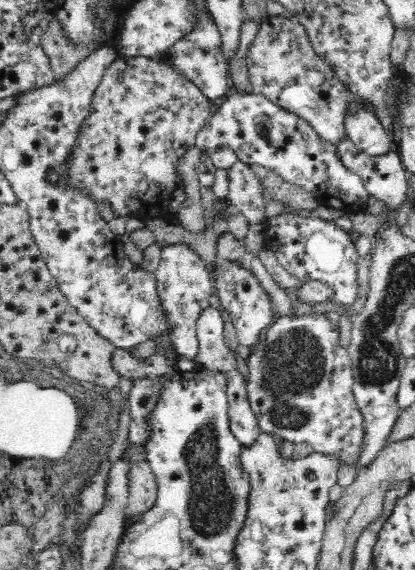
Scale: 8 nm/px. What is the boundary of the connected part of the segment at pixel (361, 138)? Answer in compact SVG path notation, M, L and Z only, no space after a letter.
M361 110L347 121L348 139L367 155L385 155L391 151L391 138L374 111Z

